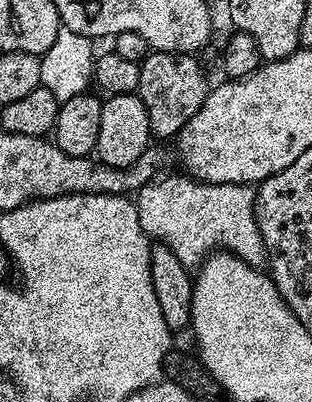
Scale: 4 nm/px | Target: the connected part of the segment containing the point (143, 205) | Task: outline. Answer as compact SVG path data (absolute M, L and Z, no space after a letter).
M163 175L154 181L150 181L145 187L141 187L138 193L134 194L133 200L137 207L137 215L141 219L141 227L146 231L148 238L152 242L169 247L169 251L173 251L173 255L177 255L177 259L181 259L181 263L188 267L198 267L216 251L226 251L235 253L242 261L254 265L262 266L267 259L267 248L261 239L261 231L257 227L257 215L255 214L255 189L250 185L234 185L233 183L209 183L208 181L197 181L190 175L182 175L183 177L167 177L171 175Z

